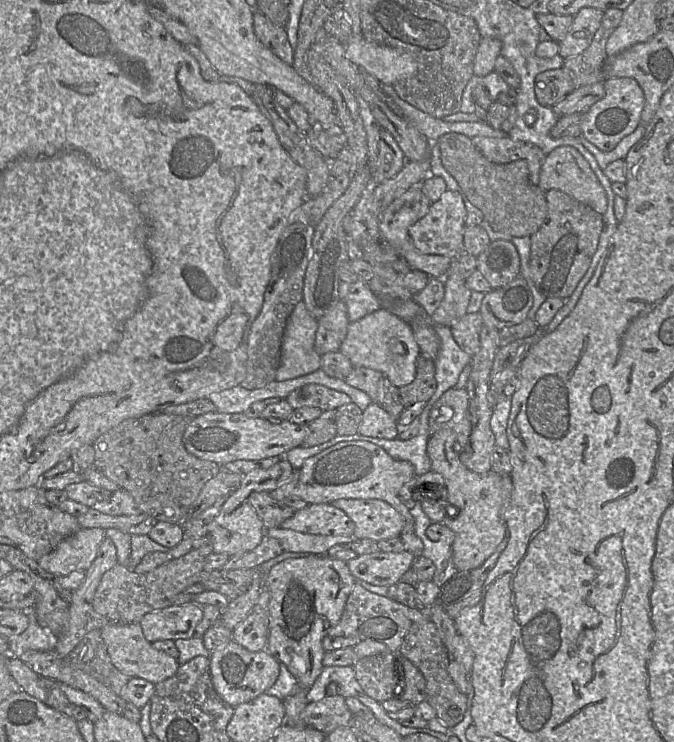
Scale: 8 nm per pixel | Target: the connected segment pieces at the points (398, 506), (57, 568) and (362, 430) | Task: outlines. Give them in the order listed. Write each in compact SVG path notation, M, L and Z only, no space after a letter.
M364 440L339 442L308 458L299 471L294 495L308 504L331 504L339 499L380 499L390 504L404 518L405 525L399 538L405 550L415 557L422 556L423 542L415 534L414 518L399 499L401 487L415 476L411 463L393 459L381 447Z
M81 528L37 562L42 569L58 577L87 571L105 537L106 531L101 528Z
M372 401L362 413L357 434L392 440L398 438L400 429L397 419L387 413L380 404Z

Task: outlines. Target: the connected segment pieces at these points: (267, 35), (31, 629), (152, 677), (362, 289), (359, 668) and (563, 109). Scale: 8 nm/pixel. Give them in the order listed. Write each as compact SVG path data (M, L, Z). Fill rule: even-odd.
M259 10L253 15L254 31L260 42L283 62L293 66L294 50L288 40L285 27L275 25Z
M34 607L20 611L23 611L28 617L29 626L21 634L8 639L10 657L19 658L28 650L54 650L58 638L52 631L44 629L38 624Z
M109 623L101 629L101 634L111 662L130 678L145 679L156 685L172 677L180 665L175 658L157 650L146 640L139 623Z
M363 280L354 283L341 281L339 299L346 304L350 322L357 321L381 308L378 299Z
M387 652L366 656L354 665L355 676L363 691L375 701L396 698L396 689L402 679L401 656L398 652Z
M597 82L577 88L563 100L558 102L553 109L559 116L570 115L574 113L583 114L604 96L604 83Z

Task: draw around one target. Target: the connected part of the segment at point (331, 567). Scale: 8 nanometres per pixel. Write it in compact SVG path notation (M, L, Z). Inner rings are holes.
M309 554L283 560L265 576L265 586L270 596L266 650L283 663L298 682L298 689L283 700L284 724L306 726L300 714L308 704L307 691L324 667L322 640L339 623L355 582L348 564L327 554Z

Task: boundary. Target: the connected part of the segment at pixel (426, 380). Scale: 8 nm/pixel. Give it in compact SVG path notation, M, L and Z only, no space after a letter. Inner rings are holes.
M420 354L416 359L415 379L408 385L399 388L404 408L416 403L427 403L437 389L434 361Z

